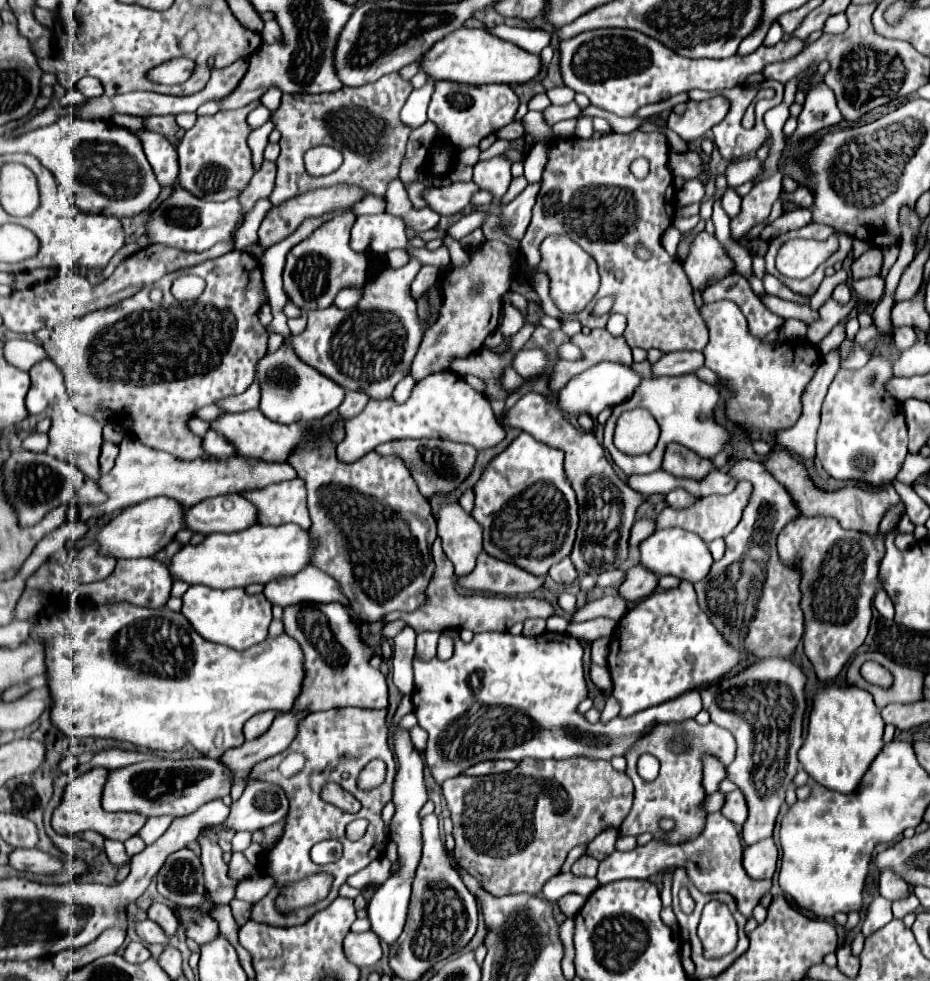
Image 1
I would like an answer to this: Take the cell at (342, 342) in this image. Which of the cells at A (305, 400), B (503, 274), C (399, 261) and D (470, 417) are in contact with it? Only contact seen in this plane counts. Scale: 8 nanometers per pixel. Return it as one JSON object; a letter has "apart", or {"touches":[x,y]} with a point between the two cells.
{"A":{"touches":[314,367]},"B":{"touches":[415,352]},"C":{"touches":[399,267]},"D":{"touches":[381,399]}}

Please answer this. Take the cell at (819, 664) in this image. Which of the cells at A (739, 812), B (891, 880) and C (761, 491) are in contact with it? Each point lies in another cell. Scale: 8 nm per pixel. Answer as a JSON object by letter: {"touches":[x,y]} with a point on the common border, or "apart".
{"A":"apart","B":"apart","C":{"touches":[800,599]}}

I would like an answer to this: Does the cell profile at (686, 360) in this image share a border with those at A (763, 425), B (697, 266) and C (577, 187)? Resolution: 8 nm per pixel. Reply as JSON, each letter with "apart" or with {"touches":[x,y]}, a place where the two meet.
{"A":{"touches":[704,358]},"B":"apart","C":{"touches":[683,350]}}

